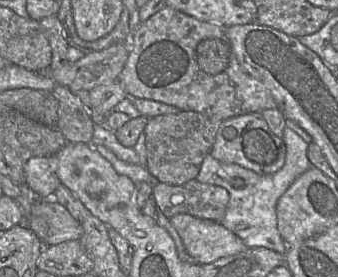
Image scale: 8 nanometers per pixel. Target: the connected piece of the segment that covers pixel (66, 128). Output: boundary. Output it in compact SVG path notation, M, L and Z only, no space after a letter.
M56 85L52 92L59 103L57 129L67 142L92 144L94 121L80 98L62 85Z

